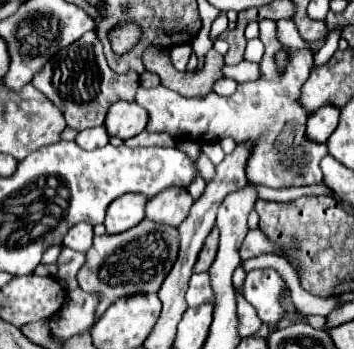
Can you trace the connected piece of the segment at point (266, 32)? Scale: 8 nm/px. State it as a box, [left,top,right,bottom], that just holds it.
[136,20,328,188]

